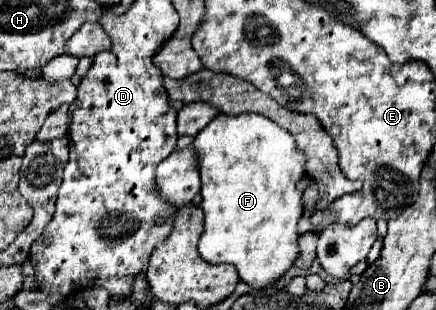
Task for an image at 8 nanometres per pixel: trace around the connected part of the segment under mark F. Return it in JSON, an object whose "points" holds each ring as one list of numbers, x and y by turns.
{"points":[[219,112,217,118,213,118,205,126,205,130,201,130,201,134,197,134,193,138,193,144,191,146,195,148,195,160,197,160,199,172,201,172,201,196,203,196,201,208,205,212,205,230,203,230,201,238,199,238,199,254,201,254,201,258,207,260,209,264,221,264,221,262,233,264,237,268,237,272,239,272,239,278,243,282,251,284,257,290,263,288,263,286,267,286,267,284,271,284,271,282,275,282,285,270,289,270,293,266,293,262,295,262,295,258,299,254,299,248,297,248,297,236,299,236,299,232,297,232,297,220,299,220,303,208,301,208,301,192,297,190,297,182,307,172,305,172,305,156,297,150,293,136,287,130,283,130,281,126,277,126,273,120,269,120,269,118,261,116,261,114,249,114,249,112,245,112,245,114,229,116,229,114,221,114]]}

